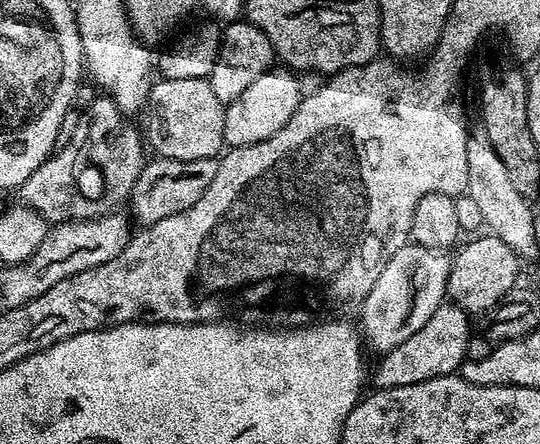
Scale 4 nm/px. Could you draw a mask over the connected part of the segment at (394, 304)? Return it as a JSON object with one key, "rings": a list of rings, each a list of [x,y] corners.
{"rings":[[[410,242],[385,261],[383,274],[375,278],[375,286],[371,286],[359,304],[360,335],[364,343],[368,347],[370,344],[377,354],[395,350],[395,346],[407,342],[407,338],[411,338],[411,334],[423,327],[430,320],[431,314],[435,314],[435,310],[446,303],[446,288],[453,261],[445,256],[440,248],[428,248]]]}

